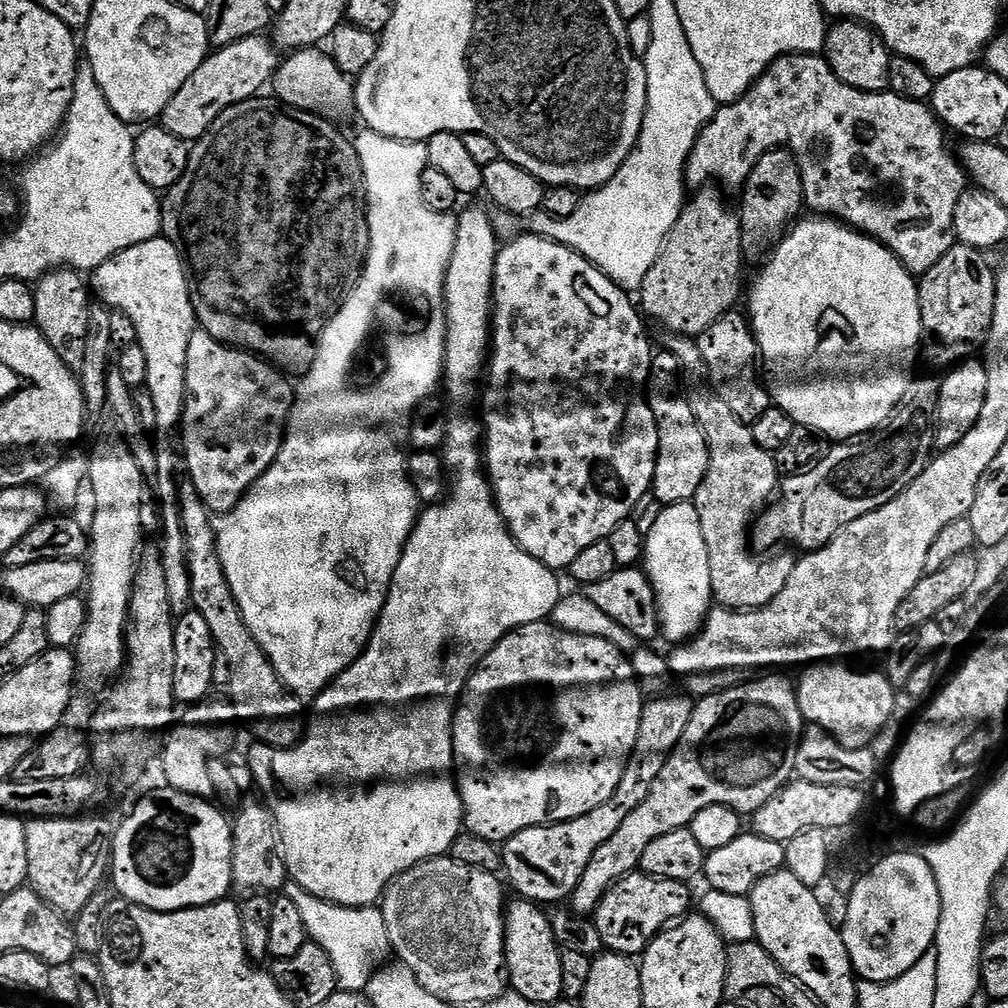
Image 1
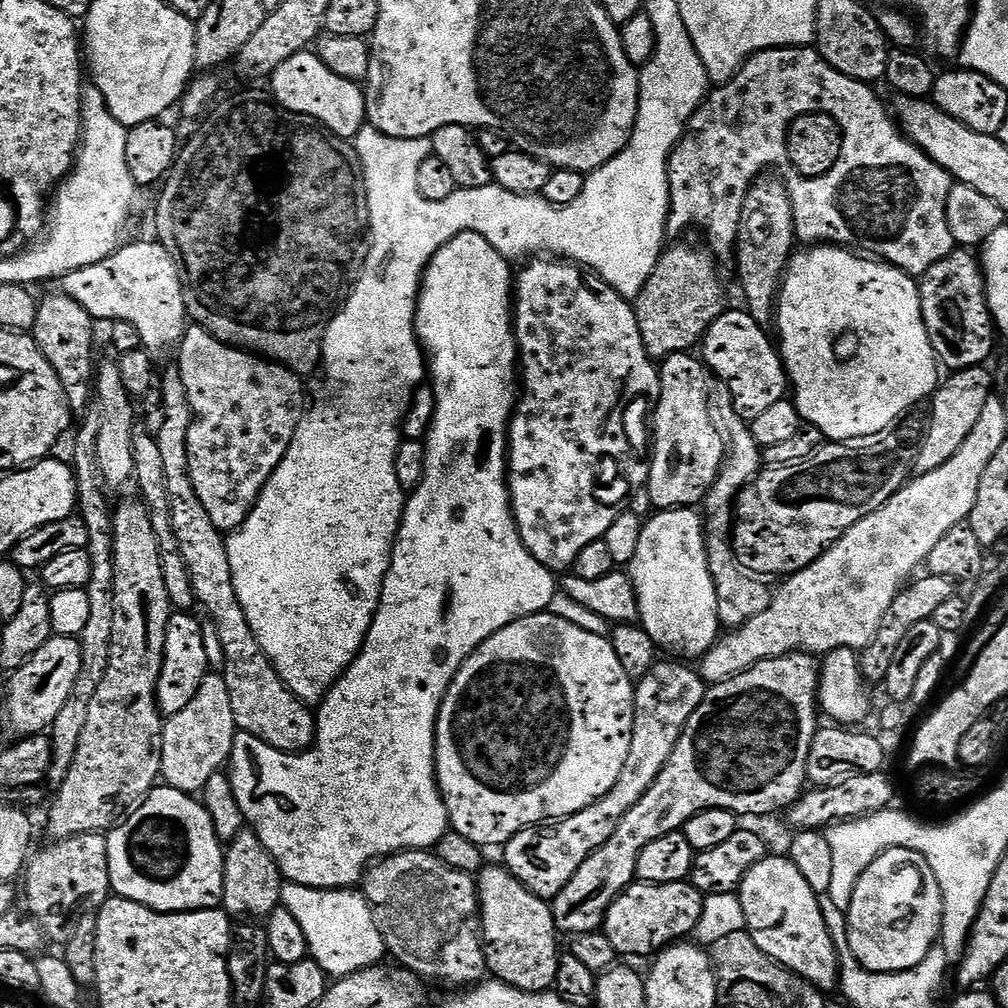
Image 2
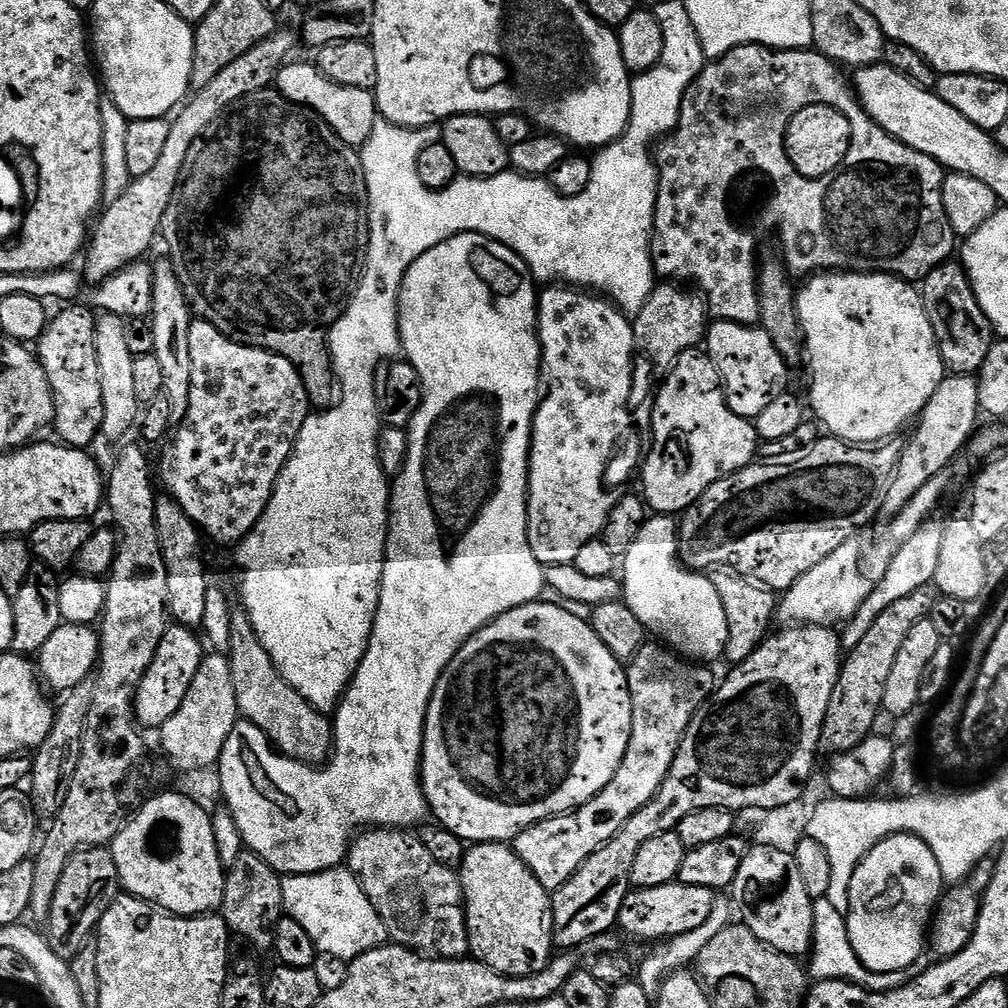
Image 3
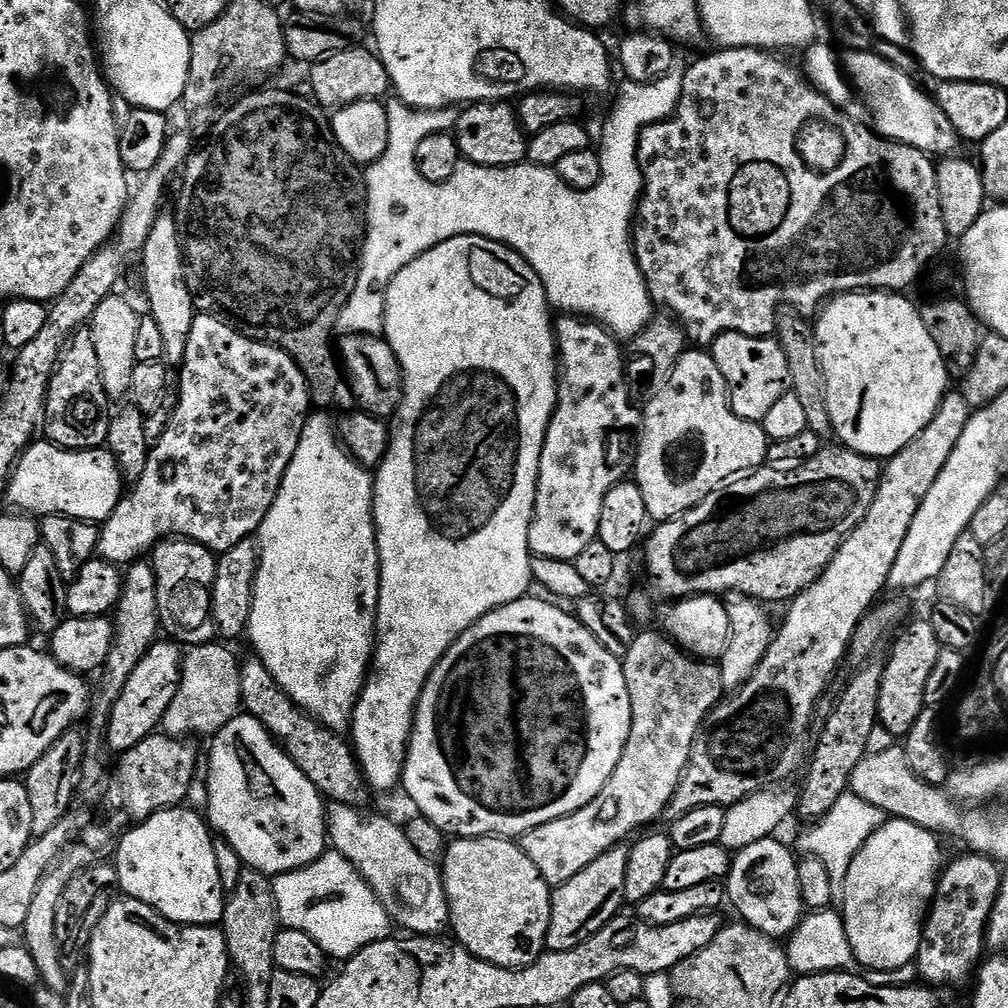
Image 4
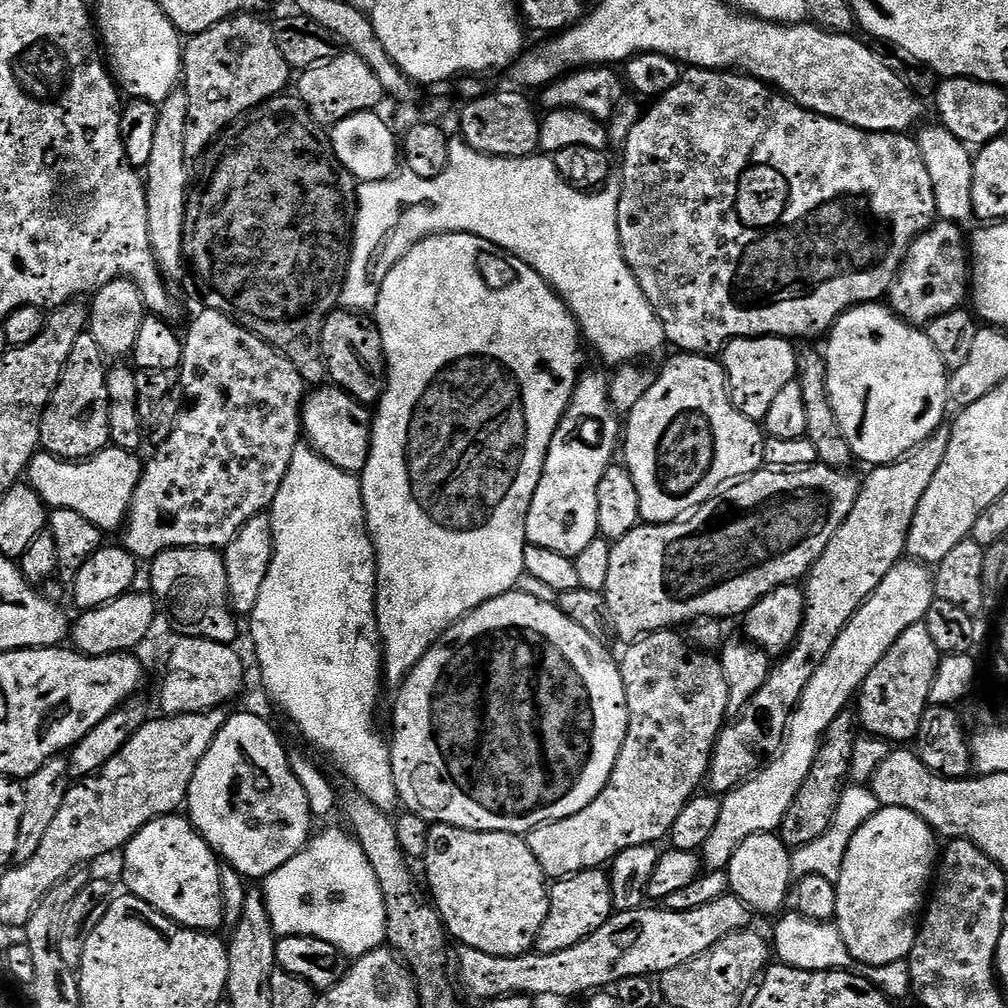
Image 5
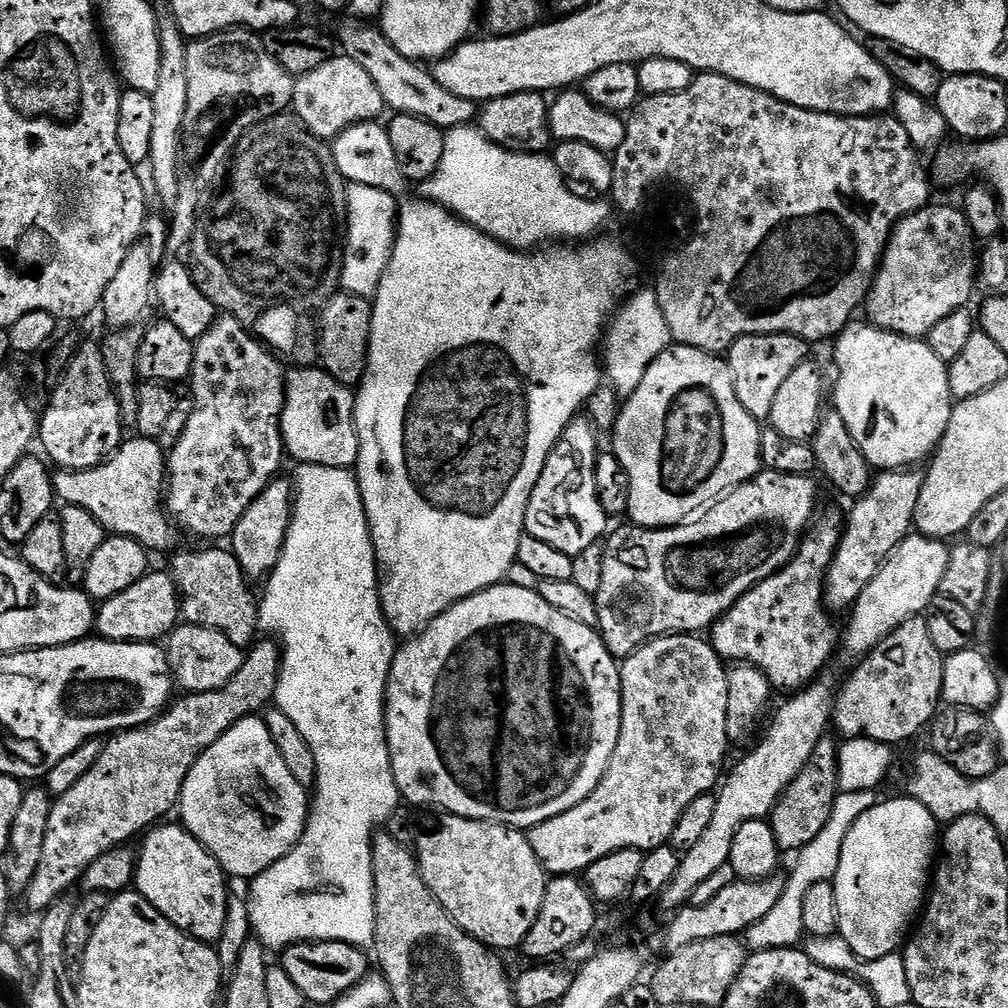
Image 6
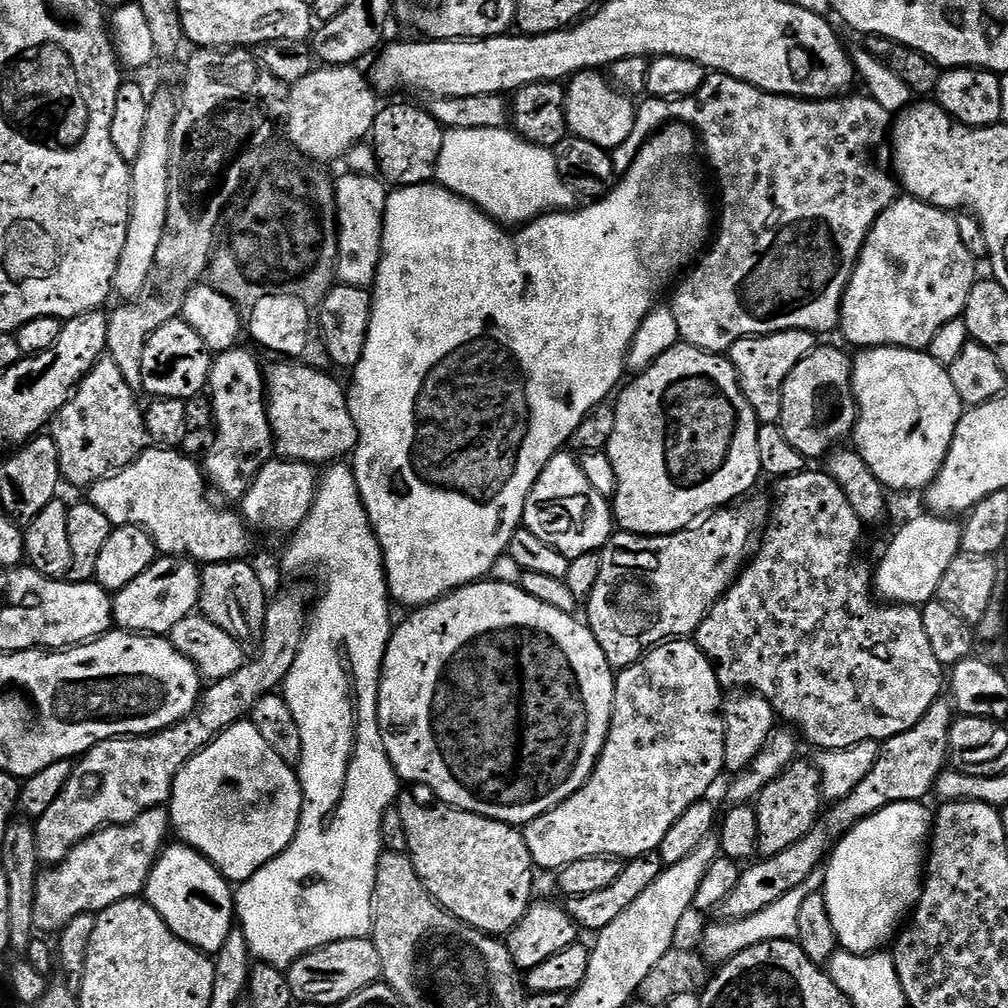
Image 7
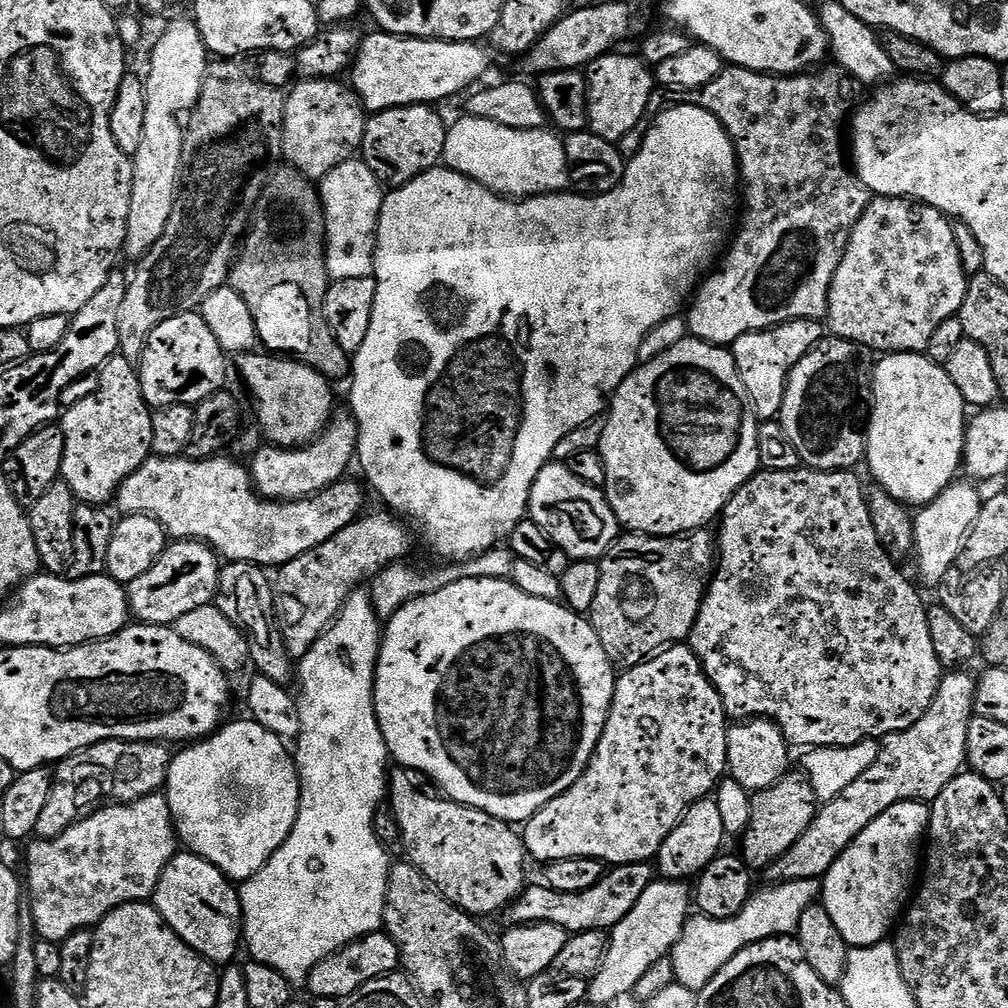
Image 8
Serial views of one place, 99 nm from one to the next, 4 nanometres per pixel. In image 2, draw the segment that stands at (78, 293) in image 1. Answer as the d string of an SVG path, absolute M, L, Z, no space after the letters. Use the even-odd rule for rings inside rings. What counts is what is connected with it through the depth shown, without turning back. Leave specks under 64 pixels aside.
M63 294L48 296L38 303L38 314L34 318L36 344L42 350L46 362L54 366L64 387L68 407L73 413L88 411L94 396L94 363L92 351L96 348L96 332L92 316L74 298Z

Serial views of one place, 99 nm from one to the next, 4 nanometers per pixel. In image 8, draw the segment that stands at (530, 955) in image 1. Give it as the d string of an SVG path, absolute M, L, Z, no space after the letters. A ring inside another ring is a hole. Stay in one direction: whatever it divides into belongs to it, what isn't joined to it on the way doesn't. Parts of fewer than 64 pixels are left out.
M393 771L388 777L386 789L387 803L392 809L394 818L398 818L398 830L402 830L403 855L407 863L413 864L440 895L469 916L485 918L484 916L494 915L500 907L501 911L526 887L524 881L526 853L521 833L505 820L494 818L477 808L456 804L453 800L441 798L439 795L427 796L412 785L411 778L413 779L407 771Z

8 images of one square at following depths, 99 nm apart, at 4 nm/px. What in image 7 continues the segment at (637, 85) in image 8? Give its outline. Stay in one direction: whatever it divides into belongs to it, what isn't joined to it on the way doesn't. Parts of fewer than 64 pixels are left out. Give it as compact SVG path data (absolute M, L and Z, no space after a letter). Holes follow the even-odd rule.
M603 71L577 72L567 81L566 91L566 118L571 135L586 138L586 142L609 150L622 146L622 142L630 138L630 130L634 130L636 121L637 101L617 87Z

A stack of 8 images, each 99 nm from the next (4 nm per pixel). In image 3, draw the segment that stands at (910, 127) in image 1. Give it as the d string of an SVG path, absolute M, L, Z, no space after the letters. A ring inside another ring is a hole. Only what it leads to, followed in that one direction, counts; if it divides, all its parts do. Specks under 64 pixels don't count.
M743 44L730 50L725 56L705 63L704 69L697 74L696 81L688 87L682 98L676 129L659 141L654 152L658 183L656 185L656 222L652 230L652 271L661 281L683 282L703 293L702 299L706 305L707 315L713 321L729 320L735 324L749 326L759 321L758 294L756 293L758 271L756 247L759 246L760 239L775 228L777 234L780 235L780 248L784 251L782 253L784 267L796 278L811 278L826 272L885 272L887 276L899 276L901 280L920 282L938 265L945 263L951 257L948 255L952 251L952 255L957 251L958 237L950 226L946 218L946 210L942 206L945 169L941 168L934 158L907 148L902 142L886 135L860 107L853 89L849 85L848 88L844 85L840 72L841 69L837 65L815 50L803 48L777 50L766 48L763 44ZM812 100L824 100L824 104L836 104L836 108L844 108L844 112L848 112L848 120L852 120L852 132L856 132L856 140L852 140L852 156L848 156L848 164L840 168L840 176L832 176L832 180L820 180L820 184L812 184L810 177L800 171L784 142L786 134L784 124L788 124L788 116L792 116L796 108L804 108L804 104L812 104Z

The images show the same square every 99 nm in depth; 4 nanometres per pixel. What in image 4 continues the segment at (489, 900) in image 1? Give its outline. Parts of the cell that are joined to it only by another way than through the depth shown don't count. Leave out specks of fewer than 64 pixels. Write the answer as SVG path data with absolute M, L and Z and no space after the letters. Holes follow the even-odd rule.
M329 803L326 815L331 847L362 874L397 929L405 928L408 931L405 933L416 938L436 938L447 933L450 928L448 895L441 869L426 862L426 858L410 846L410 838L406 838L399 823L396 825L384 816L372 816L367 820L364 814L351 804Z

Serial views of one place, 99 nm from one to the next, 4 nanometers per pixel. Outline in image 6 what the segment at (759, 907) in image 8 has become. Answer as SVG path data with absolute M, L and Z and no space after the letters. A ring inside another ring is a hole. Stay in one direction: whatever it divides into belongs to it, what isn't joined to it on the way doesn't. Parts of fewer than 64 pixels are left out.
M866 790L841 792L836 797L830 822L826 822L818 838L814 838L810 846L801 848L795 857L796 869L790 874L787 873L784 893L782 898L778 898L774 910L770 910L766 918L762 918L748 928L746 944L752 952L765 952L771 948L790 948L799 945L800 939L801 941L805 939L806 933L802 926L802 902L806 899L807 892L814 886L818 886L818 882L835 881L838 862L842 858L842 842L846 842L846 834L850 834L850 826L854 826L854 822L858 822L858 818L862 818L862 814L866 814L866 810L873 808L876 803L878 803L877 793Z

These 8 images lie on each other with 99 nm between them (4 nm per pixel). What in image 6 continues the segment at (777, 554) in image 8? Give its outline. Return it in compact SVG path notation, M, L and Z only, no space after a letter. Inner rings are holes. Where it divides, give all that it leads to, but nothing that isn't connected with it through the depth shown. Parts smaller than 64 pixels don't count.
M822 516L800 541L796 557L738 598L734 607L710 629L712 649L721 660L751 664L764 673L773 689L785 688L788 694L813 683L827 666L832 651L838 648L838 628L836 632L836 624L824 603L824 577L840 545L842 520ZM916 616L913 620L908 620L902 626L898 626L891 632L888 637L883 640L873 652L869 652L867 656L859 661L860 664L852 672L852 677L844 684L844 689L839 689L838 695L834 700L834 728L841 732L841 737L856 740L861 736L867 740L874 742L882 742L883 744L891 744L899 746L903 740L912 740L920 731L927 729L932 723L932 717L936 715L942 704L942 670L944 669L944 656L938 650L938 646L934 646L934 641L930 638L930 630L926 630L926 622L924 616Z

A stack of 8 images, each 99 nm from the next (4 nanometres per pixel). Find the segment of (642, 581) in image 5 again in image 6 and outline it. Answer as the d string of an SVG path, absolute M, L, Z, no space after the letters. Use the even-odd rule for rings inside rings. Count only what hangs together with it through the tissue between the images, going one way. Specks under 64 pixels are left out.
M761 470L753 480L747 480L719 497L715 506L691 522L677 524L675 528L628 526L618 529L612 537L609 535L604 549L602 586L595 594L600 623L598 631L608 653L623 658L658 636L703 633L703 628L704 631L711 629L724 613L734 607L738 598L758 586L758 582L785 568L796 557L800 541L817 515L814 481L812 476Z

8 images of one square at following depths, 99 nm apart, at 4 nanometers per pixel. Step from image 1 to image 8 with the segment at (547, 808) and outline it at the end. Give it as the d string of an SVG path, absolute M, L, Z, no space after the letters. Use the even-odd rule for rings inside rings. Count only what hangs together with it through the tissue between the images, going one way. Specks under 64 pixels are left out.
M466 578L406 602L383 625L380 653L376 659L376 717L388 747L388 755L395 763L396 760L400 763L397 765L401 769L413 773L425 772L441 788L439 791L456 804L477 808L494 818L505 820L507 824L520 826L538 810L542 810L546 802L570 790L570 786L574 786L574 782L578 782L586 770L598 746L598 738L602 738L602 730L606 726L617 675L613 660L606 650L602 650L602 642L592 629L591 619L555 600L530 598L530 594L522 594L522 590L518 590L518 586L514 586L508 578Z

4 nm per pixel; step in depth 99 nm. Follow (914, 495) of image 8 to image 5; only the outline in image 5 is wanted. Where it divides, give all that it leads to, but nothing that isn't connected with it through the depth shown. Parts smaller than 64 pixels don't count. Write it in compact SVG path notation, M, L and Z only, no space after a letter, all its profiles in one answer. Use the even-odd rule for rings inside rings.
M877 302L849 308L836 319L831 332L827 333L827 340L828 349L823 349L822 355L826 362L830 402L834 406L838 426L842 434L846 434L846 442L850 442L850 450L857 461L865 460L868 466L892 464L907 456L945 423L944 411L950 408L950 372L942 358L938 358L938 350L930 346L927 331L906 323L891 307Z

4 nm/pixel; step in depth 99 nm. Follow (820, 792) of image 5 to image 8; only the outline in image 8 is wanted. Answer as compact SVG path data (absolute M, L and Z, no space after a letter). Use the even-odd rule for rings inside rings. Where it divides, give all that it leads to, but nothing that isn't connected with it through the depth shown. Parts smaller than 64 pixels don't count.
M789 770L782 779L774 782L774 786L752 796L750 822L738 840L740 859L753 870L767 870L790 850L790 846L794 846L794 842L798 842L798 838L802 838L802 834L806 834L817 811L818 801L808 775L803 770Z

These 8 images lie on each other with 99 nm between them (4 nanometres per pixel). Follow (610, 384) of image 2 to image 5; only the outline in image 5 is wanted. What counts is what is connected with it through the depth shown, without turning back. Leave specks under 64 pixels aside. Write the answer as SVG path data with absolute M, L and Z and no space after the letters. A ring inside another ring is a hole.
M585 371L581 375L580 379L576 382L576 389L572 395L572 400L568 404L568 408L564 411L564 416L560 420L560 425L558 430L554 430L554 438L550 438L550 446L548 447L548 453L544 459L544 473L538 484L538 490L534 490L534 498L530 502L530 510L528 511L528 517L526 518L526 534L528 535L529 544L537 544L538 546L546 546L546 550L558 550L558 554L566 554L570 557L576 557L579 552L586 550L586 546L590 546L590 542L594 542L598 539L598 482L602 482L602 474L606 474L608 465L613 463L614 456L612 456L612 448L608 444L612 444L616 440L616 435L621 435L622 424L620 424L616 419L618 419L617 413L612 407L612 399L609 396L609 377L603 376L600 372L588 372ZM584 424L596 424L596 428L600 431L600 440L604 444L587 444L580 435L584 432Z

